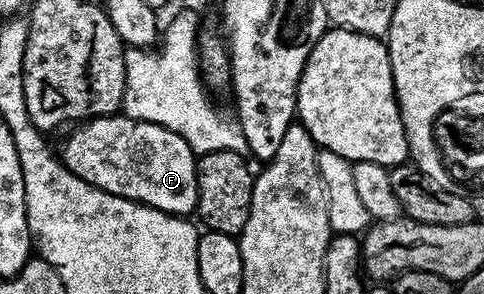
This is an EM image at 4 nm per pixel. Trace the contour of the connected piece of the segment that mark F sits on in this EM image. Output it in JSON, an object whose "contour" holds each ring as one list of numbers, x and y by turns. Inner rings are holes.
{"contour":[[117,113,114,115,97,115,94,119,81,122,79,125,73,126,72,131,68,135,68,140,64,143,64,148,58,151,59,158,62,160,64,166,70,169,70,173,74,173,77,179,86,181,90,185,94,185,98,189,102,189,106,193,114,193,118,197,126,197,135,203,145,203,159,211,165,211,168,215,179,215,181,217,188,217,195,212,196,202,198,201,198,177,196,176,196,152,190,149,190,145,182,137,178,137,178,133,174,133,170,129,166,129,157,123,150,121,142,121,141,119,132,119,129,115]]}

